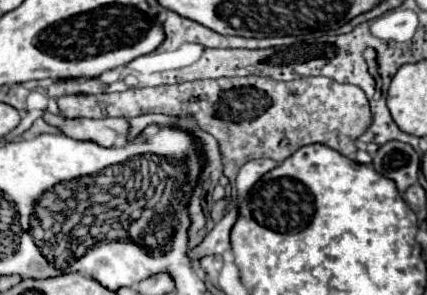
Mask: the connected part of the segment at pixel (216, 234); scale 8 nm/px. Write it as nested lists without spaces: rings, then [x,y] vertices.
[[[232,208],[208,234],[206,238],[196,246],[188,250],[188,258],[198,264],[204,256],[212,256],[212,254],[224,254],[226,250],[230,250],[230,230],[236,222],[236,208]]]

